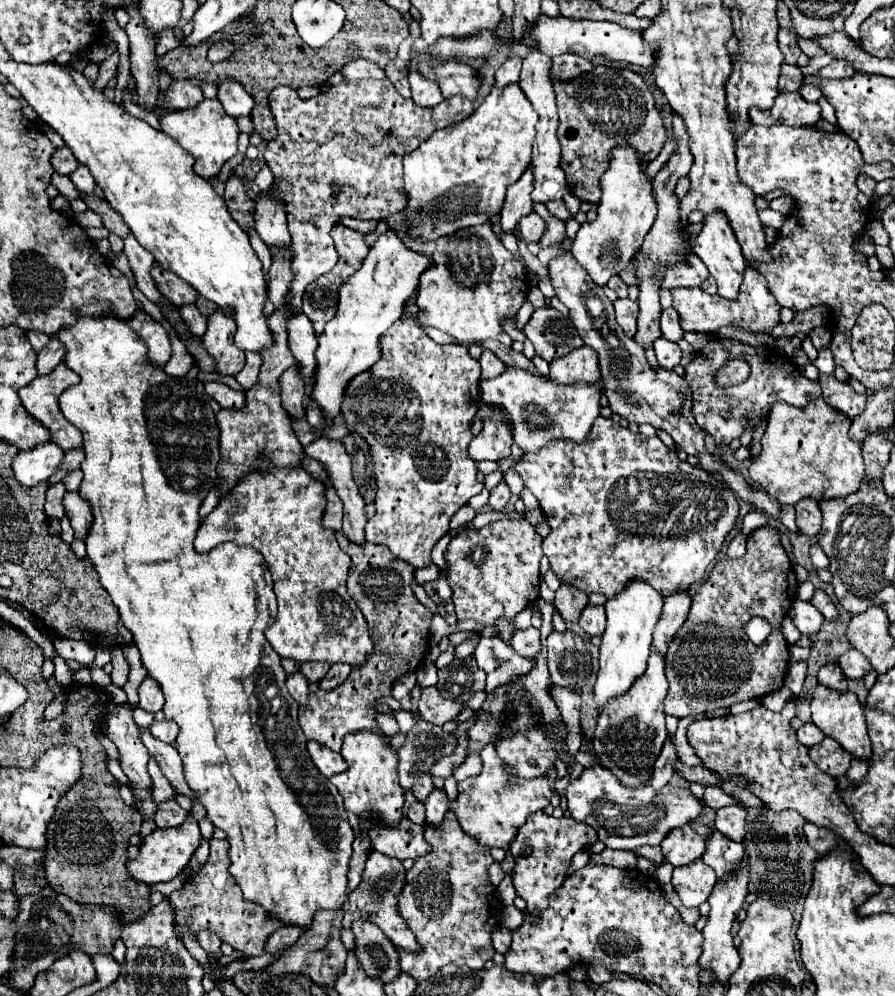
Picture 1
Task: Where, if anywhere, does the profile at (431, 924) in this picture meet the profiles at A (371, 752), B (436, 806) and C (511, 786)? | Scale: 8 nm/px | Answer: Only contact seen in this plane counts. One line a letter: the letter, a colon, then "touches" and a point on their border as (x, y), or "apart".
A: apart
B: touches (438, 825)
C: touches (465, 831)

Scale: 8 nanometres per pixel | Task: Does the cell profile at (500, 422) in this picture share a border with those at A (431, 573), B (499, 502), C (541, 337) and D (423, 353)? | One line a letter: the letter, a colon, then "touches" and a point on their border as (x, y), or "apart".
A: apart
B: apart
C: apart
D: touches (468, 452)

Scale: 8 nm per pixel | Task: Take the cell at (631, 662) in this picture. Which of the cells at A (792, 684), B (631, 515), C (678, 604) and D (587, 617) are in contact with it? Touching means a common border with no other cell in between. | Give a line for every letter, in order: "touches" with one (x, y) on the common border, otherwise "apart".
A: apart
B: touches (643, 581)
C: touches (656, 623)
D: touches (606, 619)

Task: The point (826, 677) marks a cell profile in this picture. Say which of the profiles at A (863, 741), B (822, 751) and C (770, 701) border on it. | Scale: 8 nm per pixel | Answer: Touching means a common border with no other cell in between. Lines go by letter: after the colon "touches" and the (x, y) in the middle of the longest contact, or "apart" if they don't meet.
A: touches (831, 689)
B: apart
C: apart

